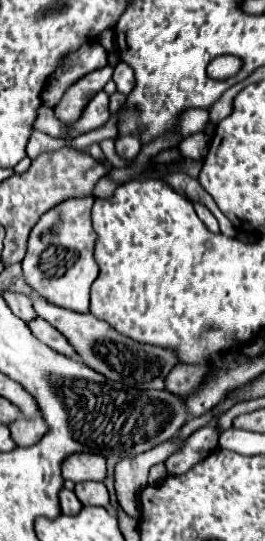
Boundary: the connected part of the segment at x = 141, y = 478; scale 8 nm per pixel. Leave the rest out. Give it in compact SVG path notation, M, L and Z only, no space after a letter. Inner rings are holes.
M173 437L171 441L165 441L163 445L151 449L147 453L120 460L115 469L115 473L117 473L115 489L117 489L117 499L127 515L131 515L133 519L139 517L137 499L139 499L141 489L145 489L145 485L147 485L147 475L149 475L151 465L165 461L171 453L177 453L181 449L181 445L185 445L185 439Z

